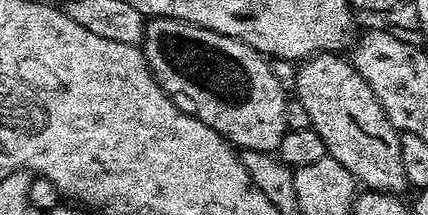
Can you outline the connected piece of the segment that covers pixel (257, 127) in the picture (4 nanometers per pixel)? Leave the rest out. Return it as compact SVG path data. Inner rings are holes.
M151 18L140 44L146 56L150 72L163 91L174 100L176 106L187 115L194 115L208 125L217 135L229 141L235 148L248 151L277 152L287 133L284 109L287 92L280 87L280 81L273 76L267 60L246 43L185 23L179 19Z

